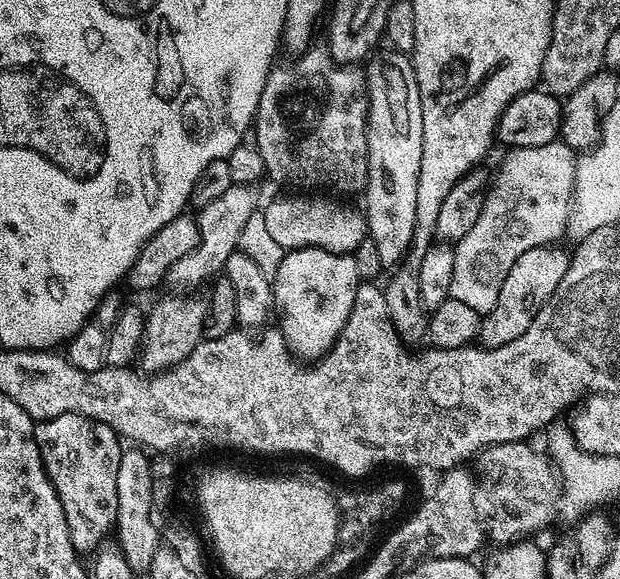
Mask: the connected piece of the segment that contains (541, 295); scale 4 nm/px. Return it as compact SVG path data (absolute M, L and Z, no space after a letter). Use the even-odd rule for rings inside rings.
M560 246L526 250L526 254L522 254L514 266L510 266L510 274L506 274L506 282L502 282L502 294L498 294L494 310L483 313L479 347L497 348L506 346L506 342L514 342L514 338L522 338L522 334L530 330L530 322L534 322L538 310L542 310L544 303L558 290L558 282L562 282L566 274L569 259L569 253L564 253Z

